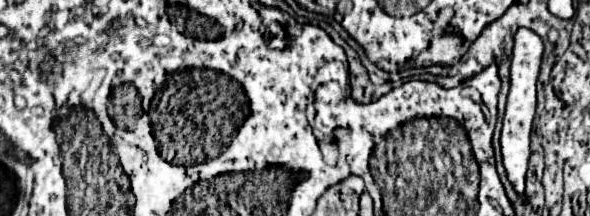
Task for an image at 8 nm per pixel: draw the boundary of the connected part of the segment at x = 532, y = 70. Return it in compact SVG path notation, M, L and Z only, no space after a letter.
M518 29L514 39L512 69L510 69L510 90L504 115L504 127L502 127L502 135L500 135L500 145L502 145L502 159L504 159L508 179L512 181L514 189L522 195L524 193L524 175L526 175L528 157L531 154L530 135L534 109L536 109L536 79L538 79L538 73L540 73L544 43L542 43L542 37L536 35L530 29Z

